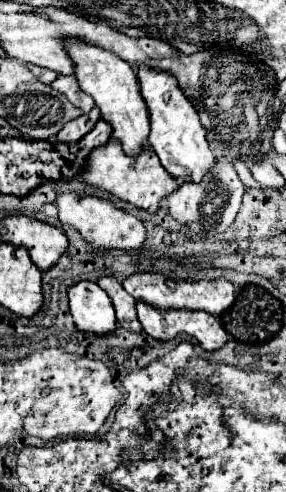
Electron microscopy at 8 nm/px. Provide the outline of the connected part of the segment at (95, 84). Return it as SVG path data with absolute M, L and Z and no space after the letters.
M67 41L65 43L73 63L75 63L75 77L81 85L81 89L93 97L95 105L101 111L101 117L107 119L107 123L111 125L113 133L111 133L111 141L121 143L125 155L139 155L145 147L147 135L151 133L149 127L149 111L145 105L145 99L141 95L141 87L139 87L139 79L135 69L125 63L123 59L119 59L115 53L87 45L87 43L77 43L77 41Z

